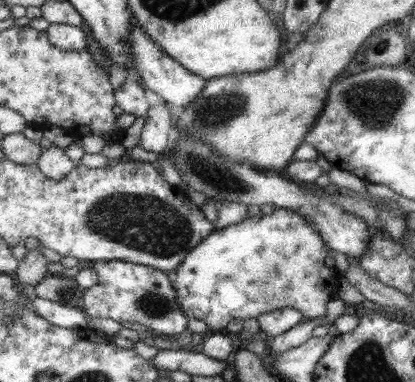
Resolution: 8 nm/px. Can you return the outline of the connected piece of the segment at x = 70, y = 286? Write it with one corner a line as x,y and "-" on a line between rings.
47,275
35,285
35,295
49,301
56,301
61,305
84,309
82,288
73,278
59,275

